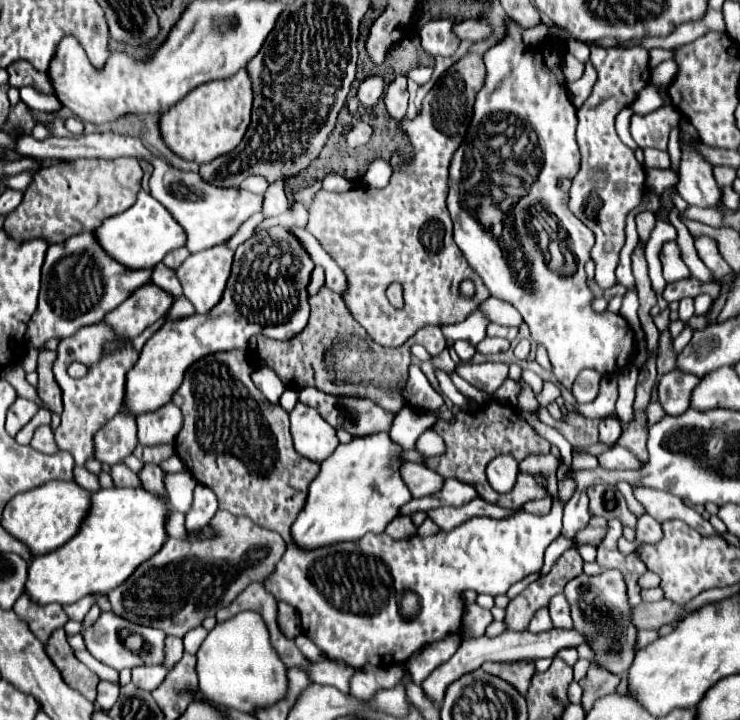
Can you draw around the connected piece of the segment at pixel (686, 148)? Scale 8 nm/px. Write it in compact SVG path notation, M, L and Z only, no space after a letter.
M683 131L679 134L681 161L678 194L692 206L714 208L720 204L720 188L712 176L710 164L702 160L692 147L694 139Z

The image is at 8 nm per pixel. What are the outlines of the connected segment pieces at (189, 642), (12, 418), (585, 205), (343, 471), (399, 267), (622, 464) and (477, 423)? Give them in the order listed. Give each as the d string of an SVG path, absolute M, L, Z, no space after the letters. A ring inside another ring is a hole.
M198 626L198 628L190 630L190 632L184 636L184 648L186 648L186 652L190 652L190 654L196 654L196 652L198 652L198 648L200 648L200 644L202 644L202 630L206 630L206 628Z
M16 398L16 402L8 408L6 416L6 430L10 436L16 436L22 426L30 422L30 418L36 414L38 406L26 398Z
M708 10L708 16L702 22L688 22L676 28L668 38L642 38L640 46L632 48L602 48L602 46L618 46L616 38L604 38L598 46L590 46L590 62L598 72L598 80L594 84L592 94L588 100L578 108L578 124L576 140L582 154L582 166L576 174L568 208L574 216L578 216L594 234L596 244L592 248L592 260L596 262L596 284L600 288L610 288L616 284L614 268L618 264L620 250L626 242L626 216L642 204L644 196L650 192L646 184L644 166L636 160L634 150L628 148L614 130L616 114L630 106L638 92L650 82L650 68L648 68L648 50L650 48L666 48L672 50L676 46L688 44L702 36L706 30L724 30L724 14L718 10Z
M388 432L360 436L360 438L354 438L350 444L340 444L320 464L320 472L314 478L314 482L310 484L306 506L298 512L298 516L290 528L292 542L300 550L316 550L316 548L338 544L338 542L360 540L366 532L376 532L376 534L384 532L386 524L398 516L398 508L412 498L410 490L406 488L406 484L400 478L400 470L398 470L400 462L402 462L400 452L402 452L402 448L388 438Z
M466 54L456 64L452 64L444 76L434 84L434 88L426 94L422 112L414 120L404 120L402 128L408 136L408 140L414 146L414 160L410 166L398 168L390 184L386 188L366 188L358 186L356 190L344 192L344 194L332 194L326 190L316 192L312 198L312 204L308 206L308 224L306 230L314 234L320 242L320 246L334 258L334 262L342 268L346 274L346 292L342 294L350 314L356 318L356 322L368 332L368 336L382 346L402 346L418 328L426 324L456 324L462 322L482 300L490 296L488 288L482 284L482 278L466 264L464 254L452 240L452 220L446 208L446 192L448 192L448 164L450 156L458 148L458 144L464 140L470 116L472 116L472 104L476 92L484 84L484 62L480 54ZM438 126L446 126L446 132L442 132ZM470 278L476 284L476 296L472 300L466 300L458 292L458 284ZM390 282L400 282L404 288L404 308L394 308L386 298L386 288Z
M614 446L614 448L610 448L610 450L606 450L606 452L602 452L600 456L598 456L598 460L600 460L600 466L604 466L604 468L640 468L642 466L642 462L638 460L638 456L632 452L632 450L628 450L626 446Z
M492 400L476 412L458 412L452 424L438 420L434 426L430 426L430 430L434 430L436 434L440 434L444 438L446 452L440 456L424 458L424 464L444 478L458 478L460 482L470 484L478 492L478 496L484 498L486 502L516 512L522 508L522 504L526 500L536 500L536 498L548 496L546 488L542 488L538 484L524 484L526 488L516 486L508 494L498 494L490 488L490 484L486 480L486 466L498 454L510 454L520 462L530 454L548 454L550 452L550 442L544 440L542 436L538 436L534 432L534 428L518 416L518 408Z

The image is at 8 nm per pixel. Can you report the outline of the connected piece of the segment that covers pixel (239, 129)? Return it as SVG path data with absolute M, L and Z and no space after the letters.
M242 68L226 80L214 80L200 84L186 94L178 104L160 114L158 126L166 146L180 158L196 164L212 162L214 158L232 152L250 124L252 110L252 82L248 72Z

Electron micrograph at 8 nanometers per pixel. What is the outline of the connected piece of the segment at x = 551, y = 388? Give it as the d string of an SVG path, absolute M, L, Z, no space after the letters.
M544 382L544 388L542 388L542 392L538 394L538 404L540 404L540 406L548 406L548 404L554 402L558 396L560 396L558 384L554 384L554 382Z

